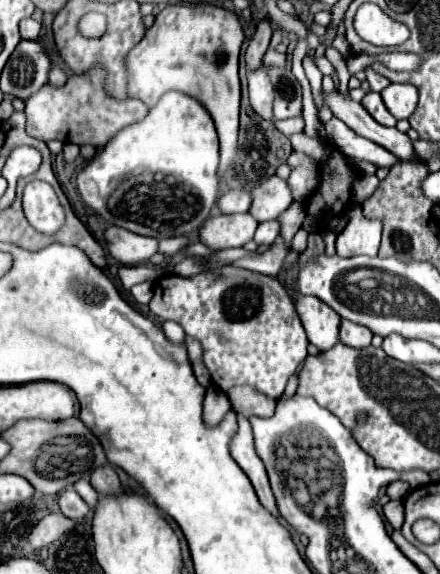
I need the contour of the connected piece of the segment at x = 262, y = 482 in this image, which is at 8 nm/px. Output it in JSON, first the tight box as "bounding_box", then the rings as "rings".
{"bounding_box":[230,414,280,518],"rings":[[[236,414],[236,418],[238,418],[238,432],[232,438],[232,446],[230,446],[232,458],[238,462],[238,466],[250,478],[260,504],[272,516],[280,518],[280,512],[278,512],[278,506],[276,506],[276,500],[274,500],[274,494],[272,494],[272,488],[270,488],[270,480],[268,480],[268,474],[266,474],[266,468],[260,462],[260,456],[256,454],[256,448],[254,448],[250,422],[242,414]]]}

